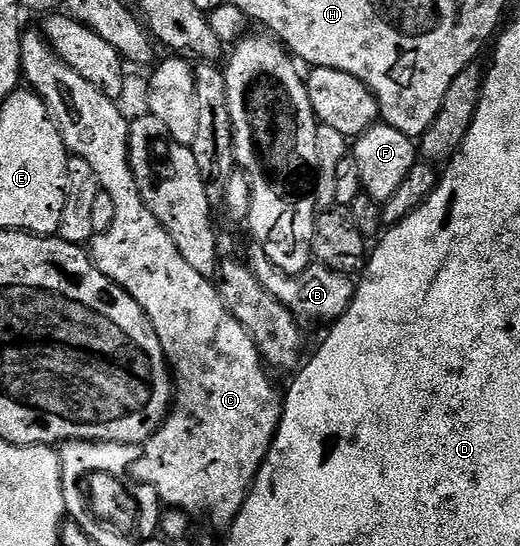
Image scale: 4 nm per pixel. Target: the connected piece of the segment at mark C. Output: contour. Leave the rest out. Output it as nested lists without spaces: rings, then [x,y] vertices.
[[[24,31],[23,41],[21,42],[21,66],[23,67],[21,76],[25,81],[26,87],[30,91],[36,92],[47,103],[47,109],[51,112],[51,120],[59,127],[59,133],[65,142],[68,153],[71,156],[83,156],[85,162],[89,162],[89,166],[93,166],[93,174],[97,174],[100,189],[107,192],[109,198],[113,198],[113,226],[109,226],[107,232],[97,232],[91,237],[89,245],[91,261],[97,266],[97,270],[101,270],[101,274],[105,274],[105,278],[109,278],[117,286],[121,286],[134,298],[137,306],[141,306],[141,310],[145,310],[153,330],[157,330],[157,338],[161,342],[161,350],[167,359],[167,367],[171,370],[173,377],[171,407],[160,428],[147,439],[146,444],[142,445],[142,463],[144,465],[147,464],[146,483],[154,486],[160,501],[164,505],[167,504],[166,507],[168,509],[186,512],[188,517],[191,518],[196,518],[195,516],[208,516],[217,527],[223,528],[222,530],[230,529],[231,523],[237,518],[237,514],[249,494],[251,483],[255,480],[255,475],[259,473],[259,467],[265,462],[265,458],[271,449],[271,444],[275,441],[275,435],[283,417],[284,397],[281,395],[281,392],[275,389],[275,384],[271,381],[270,376],[272,373],[269,371],[268,365],[263,363],[263,355],[260,354],[258,346],[253,342],[251,335],[245,330],[245,326],[241,326],[241,322],[237,322],[237,318],[225,306],[223,295],[219,292],[218,287],[208,277],[197,274],[197,270],[193,270],[193,266],[189,266],[189,262],[185,262],[185,258],[181,258],[181,250],[177,250],[177,246],[173,242],[173,238],[169,238],[165,226],[161,226],[161,222],[157,222],[157,218],[153,218],[153,210],[149,210],[149,206],[145,206],[145,202],[139,193],[139,187],[135,181],[135,175],[131,169],[131,159],[129,158],[129,142],[127,139],[131,133],[131,126],[128,117],[123,117],[122,110],[118,108],[120,105],[116,101],[110,100],[105,94],[101,94],[101,90],[97,90],[97,86],[93,86],[93,82],[85,82],[85,78],[81,78],[81,74],[77,74],[70,66],[63,63],[50,44],[47,43],[42,31]]]

